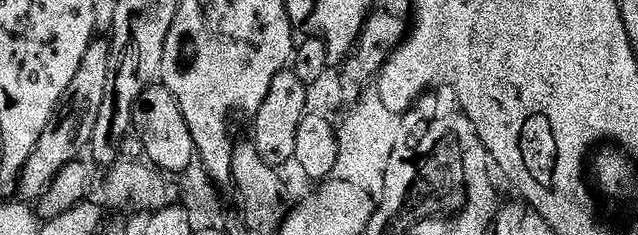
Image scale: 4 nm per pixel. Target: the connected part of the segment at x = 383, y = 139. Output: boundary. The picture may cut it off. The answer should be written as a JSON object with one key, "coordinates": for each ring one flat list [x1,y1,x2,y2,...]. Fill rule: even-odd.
{"coordinates":[[365,86,360,93,360,100,353,105,352,112,344,119,344,124,339,124,340,156,331,178,338,183,358,185,358,189,362,189,367,195,379,197,384,194,386,165,390,165,394,141,398,141,400,119,393,111,386,109,376,86]]}

